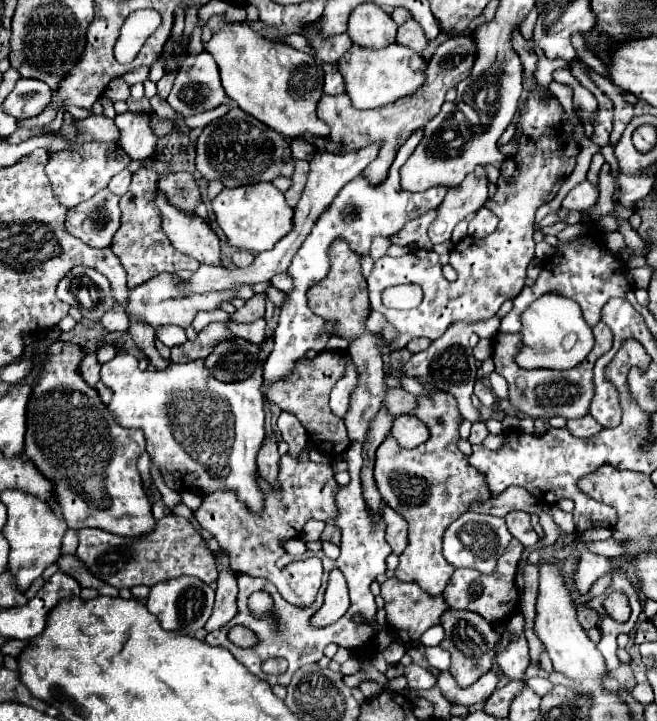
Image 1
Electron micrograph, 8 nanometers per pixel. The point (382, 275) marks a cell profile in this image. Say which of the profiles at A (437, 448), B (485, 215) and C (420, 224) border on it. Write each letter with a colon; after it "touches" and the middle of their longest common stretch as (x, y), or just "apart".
A: apart
B: touches (494, 229)
C: touches (424, 249)

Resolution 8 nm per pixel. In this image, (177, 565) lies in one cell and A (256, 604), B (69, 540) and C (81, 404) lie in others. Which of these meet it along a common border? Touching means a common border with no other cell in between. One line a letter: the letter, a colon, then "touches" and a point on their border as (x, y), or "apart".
A: apart
B: touches (77, 541)
C: touches (117, 534)

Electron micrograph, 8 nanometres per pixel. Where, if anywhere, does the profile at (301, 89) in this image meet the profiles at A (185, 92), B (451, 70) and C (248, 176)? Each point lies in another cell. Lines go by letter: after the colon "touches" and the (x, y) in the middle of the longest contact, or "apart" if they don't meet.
A: touches (219, 72)
B: touches (323, 121)
C: touches (260, 121)

